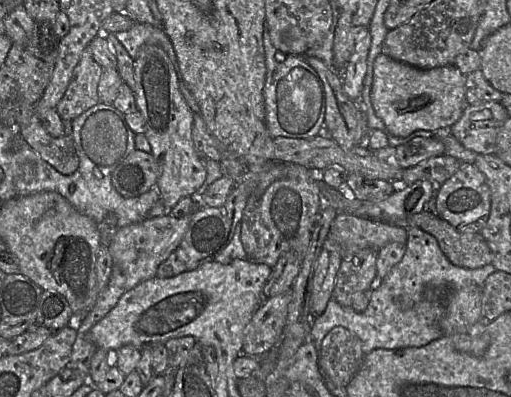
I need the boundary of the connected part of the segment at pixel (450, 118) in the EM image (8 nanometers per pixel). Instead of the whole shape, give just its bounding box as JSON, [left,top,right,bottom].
[370,54,467,137]

